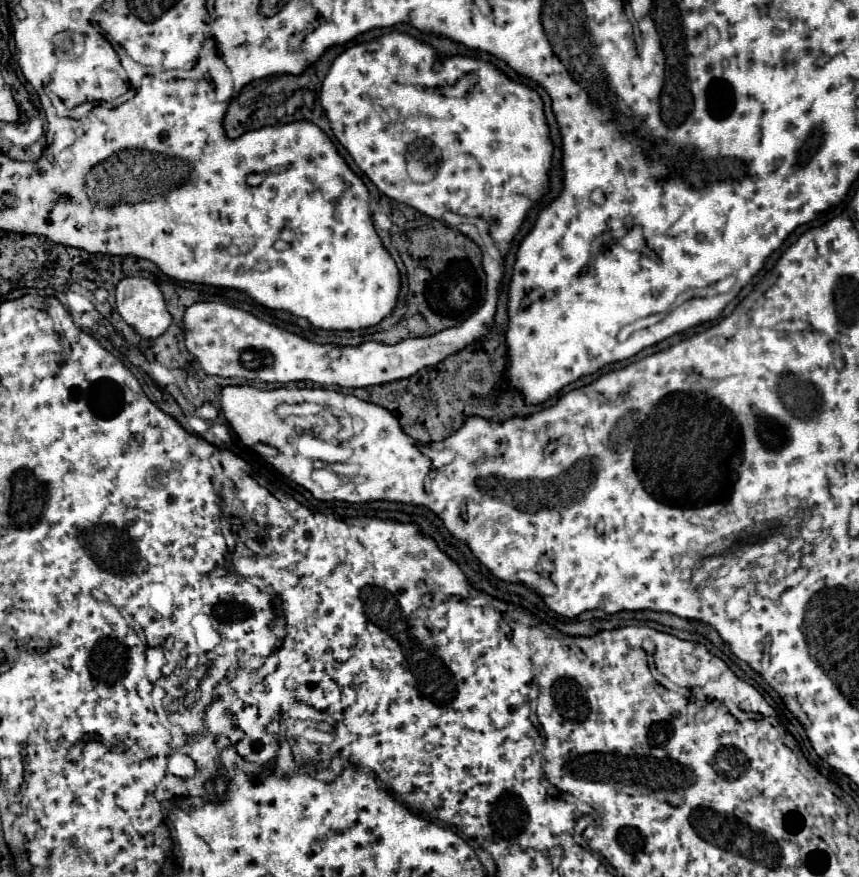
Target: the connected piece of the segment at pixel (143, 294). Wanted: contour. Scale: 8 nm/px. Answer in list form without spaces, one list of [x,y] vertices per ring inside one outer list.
[[[125,277],[119,281],[117,309],[141,337],[159,337],[173,323],[159,287],[149,279]]]

